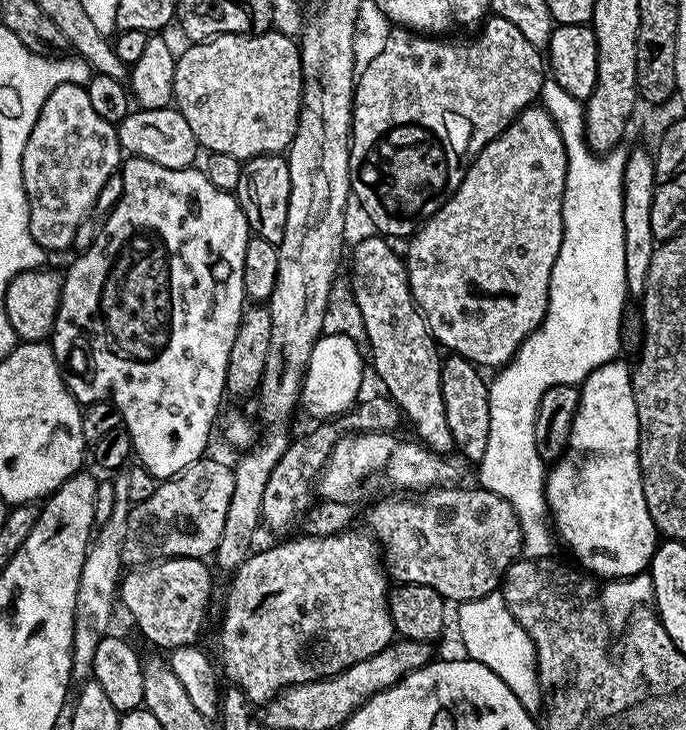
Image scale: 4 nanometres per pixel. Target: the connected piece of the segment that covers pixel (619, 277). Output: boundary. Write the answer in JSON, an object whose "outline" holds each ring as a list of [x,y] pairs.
{"outline":[[[551,78],[545,79],[543,86],[540,88],[538,97],[539,103],[550,114],[550,118],[558,126],[558,134],[564,143],[564,149],[568,155],[568,165],[566,166],[566,186],[564,187],[564,201],[562,202],[562,218],[564,219],[564,237],[562,238],[562,246],[558,250],[558,258],[554,262],[554,270],[550,274],[550,286],[548,287],[548,309],[539,324],[531,334],[521,342],[516,353],[513,354],[511,360],[495,373],[496,377],[491,377],[488,385],[488,397],[490,398],[490,442],[486,442],[486,454],[478,462],[480,468],[479,487],[490,490],[494,494],[498,494],[498,498],[506,498],[506,502],[510,502],[510,506],[514,510],[514,514],[518,518],[518,526],[522,534],[522,542],[520,547],[523,555],[529,560],[542,560],[553,555],[552,540],[554,544],[554,525],[550,519],[548,510],[548,499],[544,493],[544,482],[546,479],[546,462],[541,458],[540,451],[536,445],[536,415],[538,414],[538,406],[542,402],[542,394],[546,394],[546,390],[550,390],[550,386],[558,386],[559,384],[571,384],[579,386],[583,384],[584,379],[591,372],[598,370],[604,364],[611,364],[617,359],[616,356],[620,352],[620,319],[624,316],[624,296],[629,295],[628,287],[626,286],[626,242],[624,241],[624,231],[622,230],[622,190],[624,189],[624,161],[625,153],[620,150],[613,150],[607,154],[597,154],[593,152],[592,147],[588,145],[588,138],[584,135],[584,104],[579,100],[575,100],[570,94],[566,94],[566,90],[562,90],[562,86],[558,86],[558,82]]]}

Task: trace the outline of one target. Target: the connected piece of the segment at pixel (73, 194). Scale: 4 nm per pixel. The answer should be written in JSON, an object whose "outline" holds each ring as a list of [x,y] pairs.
{"outline":[[[63,84],[55,88],[50,98],[46,98],[22,154],[22,182],[30,210],[30,234],[34,234],[34,242],[38,242],[45,253],[60,252],[71,246],[80,223],[87,218],[88,211],[91,213],[95,209],[106,178],[117,175],[121,164],[122,149],[117,125],[106,122],[106,118],[94,111],[87,87],[83,84]]]}

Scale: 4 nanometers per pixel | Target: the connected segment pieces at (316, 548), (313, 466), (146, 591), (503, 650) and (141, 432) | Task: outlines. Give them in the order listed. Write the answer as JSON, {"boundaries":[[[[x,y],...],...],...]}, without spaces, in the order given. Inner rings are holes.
{"boundaries":[[[[352,531],[336,532],[332,536],[303,534],[304,536],[298,537],[297,540],[284,540],[281,544],[274,545],[273,548],[264,548],[261,552],[253,551],[242,562],[240,568],[231,573],[232,585],[228,588],[228,601],[224,604],[224,621],[220,624],[220,660],[218,656],[218,664],[223,675],[225,672],[232,679],[229,681],[235,687],[241,688],[248,701],[253,705],[267,704],[272,697],[284,691],[291,684],[305,684],[311,680],[323,680],[326,676],[338,674],[342,670],[354,666],[354,662],[362,662],[393,643],[394,629],[388,609],[390,580],[382,567],[381,546],[367,531]]],[[[379,394],[373,400],[365,399],[357,403],[354,410],[339,417],[336,422],[320,422],[316,429],[309,436],[300,436],[291,441],[278,466],[270,470],[270,478],[266,481],[265,494],[262,496],[261,517],[263,523],[280,532],[295,522],[296,516],[303,517],[313,507],[312,492],[314,496],[314,485],[318,477],[328,463],[330,454],[334,450],[337,440],[342,433],[355,434],[358,432],[386,432],[391,433],[392,428],[402,424],[402,413],[399,407],[387,395]],[[340,424],[340,428],[338,425]]],[[[175,556],[123,573],[119,582],[119,603],[124,603],[125,610],[150,643],[171,650],[199,641],[204,615],[208,612],[208,599],[212,596],[213,569],[204,564],[207,563],[195,556]]],[[[499,591],[488,596],[463,601],[456,612],[456,628],[460,631],[460,640],[464,643],[463,655],[469,660],[484,664],[522,702],[526,711],[539,713],[542,708],[542,689],[540,674],[536,671],[536,647],[527,630],[518,623],[514,614],[510,614],[508,604]]],[[[128,156],[118,175],[122,178],[124,187],[122,198],[118,198],[112,211],[103,217],[104,225],[93,238],[92,245],[69,266],[68,272],[63,273],[60,305],[57,307],[50,343],[72,395],[84,406],[93,404],[95,400],[111,400],[112,405],[120,411],[123,427],[127,428],[130,434],[135,459],[140,459],[137,461],[142,467],[150,470],[150,474],[154,474],[157,481],[163,482],[177,476],[182,469],[188,468],[207,453],[204,451],[207,450],[208,439],[212,436],[212,423],[216,420],[220,399],[226,395],[228,387],[230,346],[234,346],[234,334],[238,334],[240,316],[246,307],[242,286],[242,258],[246,258],[250,229],[246,214],[241,210],[235,195],[218,190],[199,167],[167,168],[146,158]]]]}

